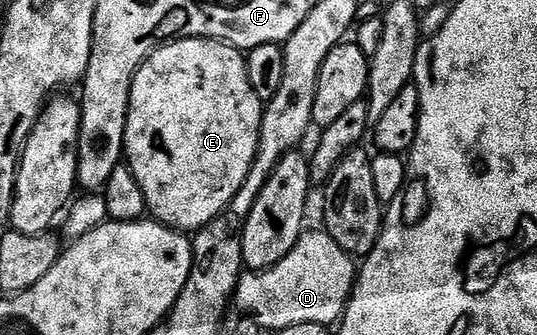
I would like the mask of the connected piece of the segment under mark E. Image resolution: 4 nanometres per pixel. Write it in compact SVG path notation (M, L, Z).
M188 36L171 40L146 57L130 87L125 159L144 190L149 215L160 224L197 233L226 211L248 178L262 137L264 102L252 90L246 57L225 40Z

